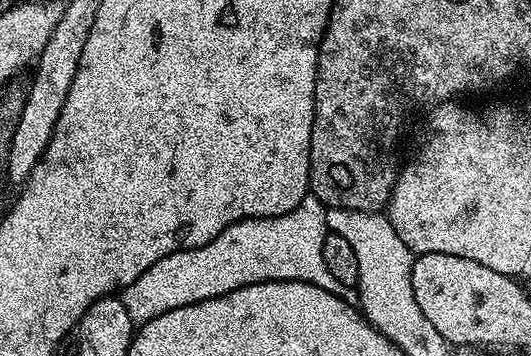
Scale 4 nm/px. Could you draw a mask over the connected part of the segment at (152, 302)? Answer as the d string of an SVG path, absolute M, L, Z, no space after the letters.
M316 195L305 196L295 209L282 215L272 215L262 219L241 219L232 223L219 237L207 241L207 245L199 245L195 249L183 249L155 261L147 273L135 277L131 285L120 292L120 299L127 309L127 317L135 325L140 325L167 313L171 309L179 309L183 305L195 305L199 301L214 299L220 295L231 293L235 289L245 287L248 283L266 283L267 281L303 281L315 285L319 289L327 289L327 293L335 293L341 299L349 299L351 288L335 281L331 269L327 269L327 261L323 261L323 241L327 234L327 208Z

